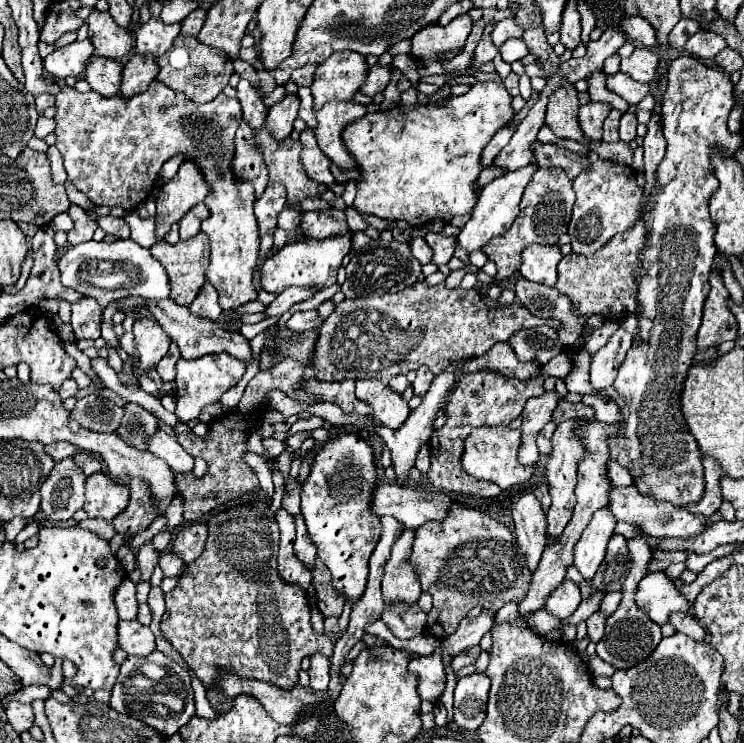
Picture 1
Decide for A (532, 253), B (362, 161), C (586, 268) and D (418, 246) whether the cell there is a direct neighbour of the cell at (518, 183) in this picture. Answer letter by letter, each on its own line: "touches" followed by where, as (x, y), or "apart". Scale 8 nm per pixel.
A: apart
B: touches (475, 202)
C: apart
D: apart

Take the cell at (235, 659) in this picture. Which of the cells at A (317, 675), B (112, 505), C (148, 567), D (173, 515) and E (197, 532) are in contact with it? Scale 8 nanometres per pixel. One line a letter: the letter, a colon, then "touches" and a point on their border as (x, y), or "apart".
A: touches (322, 654)
B: apart
C: apart
D: apart
E: touches (204, 545)

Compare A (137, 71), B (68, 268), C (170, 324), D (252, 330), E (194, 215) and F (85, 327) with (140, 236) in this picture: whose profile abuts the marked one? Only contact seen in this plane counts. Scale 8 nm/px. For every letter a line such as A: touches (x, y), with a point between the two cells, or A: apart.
A: apart
B: touches (139, 243)
C: apart
D: apart
E: apart
F: apart

